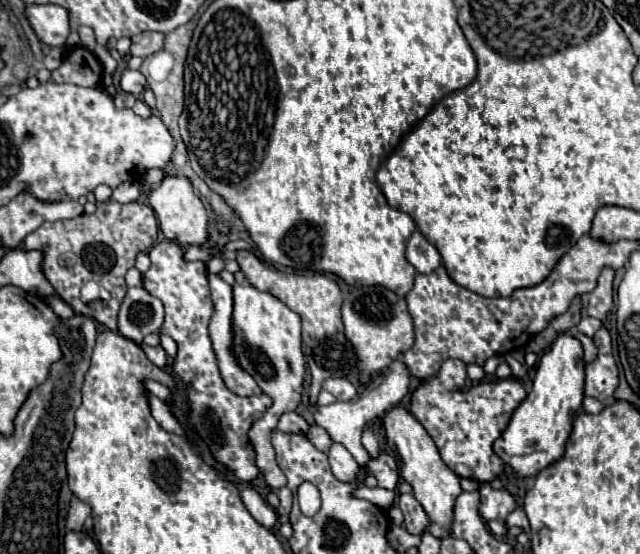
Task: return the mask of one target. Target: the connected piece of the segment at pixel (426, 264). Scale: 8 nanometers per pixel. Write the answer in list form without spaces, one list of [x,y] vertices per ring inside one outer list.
[[[415,230],[407,242],[407,260],[421,274],[429,274],[441,266],[441,256],[439,256],[437,248],[433,244],[429,244],[419,230]]]

